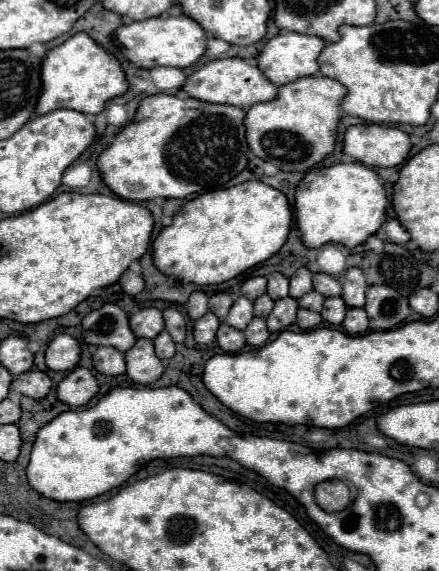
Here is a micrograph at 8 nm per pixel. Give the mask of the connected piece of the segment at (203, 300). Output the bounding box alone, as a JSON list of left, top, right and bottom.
[187,291,209,319]

